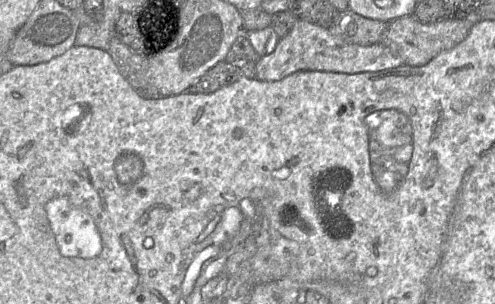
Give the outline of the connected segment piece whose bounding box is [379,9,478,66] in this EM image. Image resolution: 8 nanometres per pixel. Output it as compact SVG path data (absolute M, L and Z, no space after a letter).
M476 9L465 18L442 18L433 23L422 23L413 15L404 16L388 22L379 43L383 43L395 55L400 57L404 65L423 66L439 53L459 44L477 21Z

